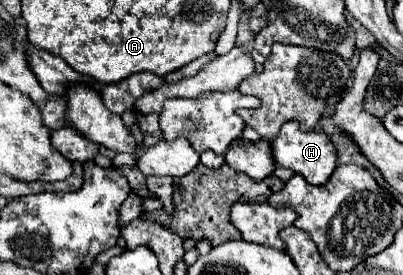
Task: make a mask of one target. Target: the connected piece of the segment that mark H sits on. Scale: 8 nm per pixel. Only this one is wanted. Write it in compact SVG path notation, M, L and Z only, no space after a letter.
M297 120L285 122L281 126L281 132L277 134L277 138L271 140L271 144L273 144L273 156L275 156L277 166L289 168L289 170L301 174L303 178L307 178L309 184L315 184L315 186L325 184L331 178L333 170L337 168L337 150L335 150L335 144L329 140L329 136L321 130L303 132L299 128Z

